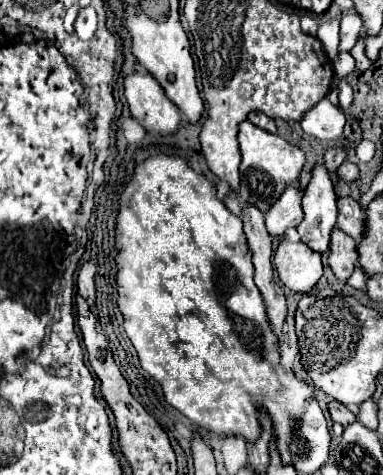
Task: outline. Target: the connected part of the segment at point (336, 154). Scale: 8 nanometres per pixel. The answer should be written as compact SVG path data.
M333 146L333 148L329 148L329 150L325 152L323 162L325 162L325 166L327 166L333 182L337 182L337 174L335 174L335 172L337 172L337 166L339 166L345 158L347 158L345 150L343 150L343 148L337 148L337 146Z

